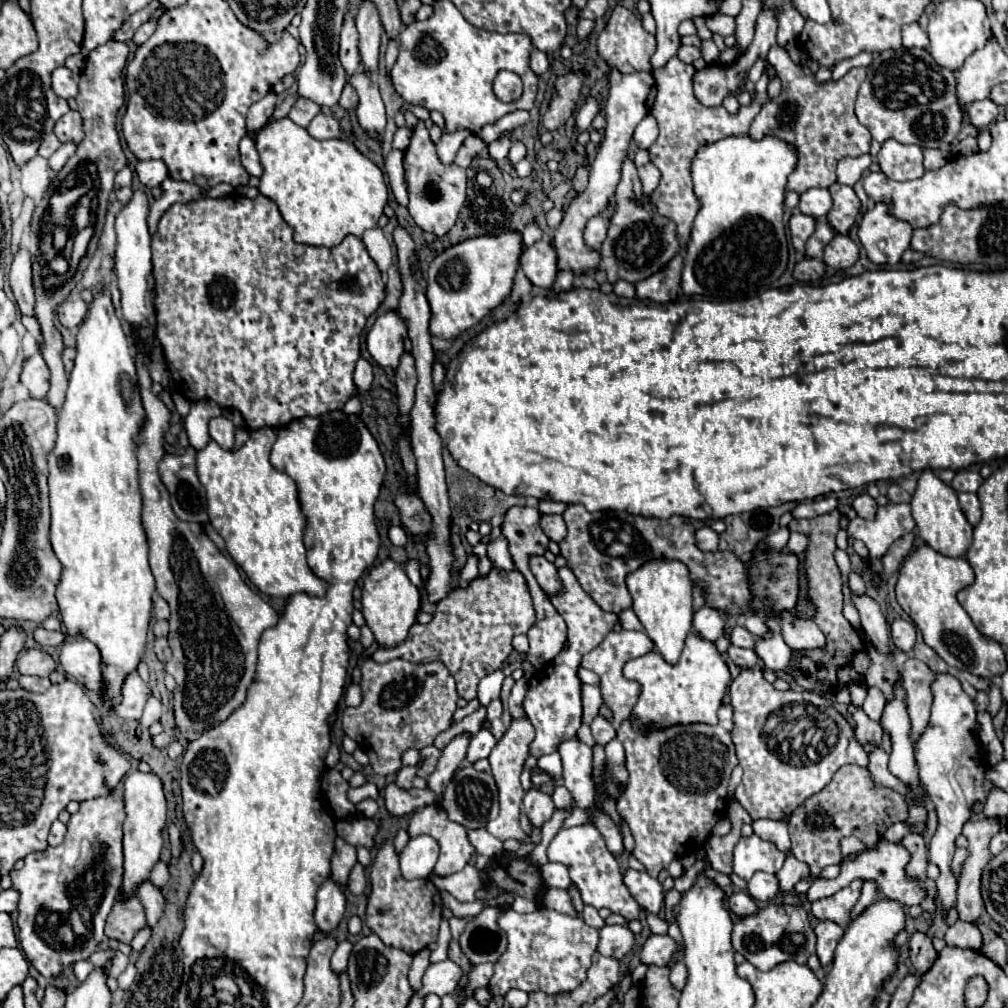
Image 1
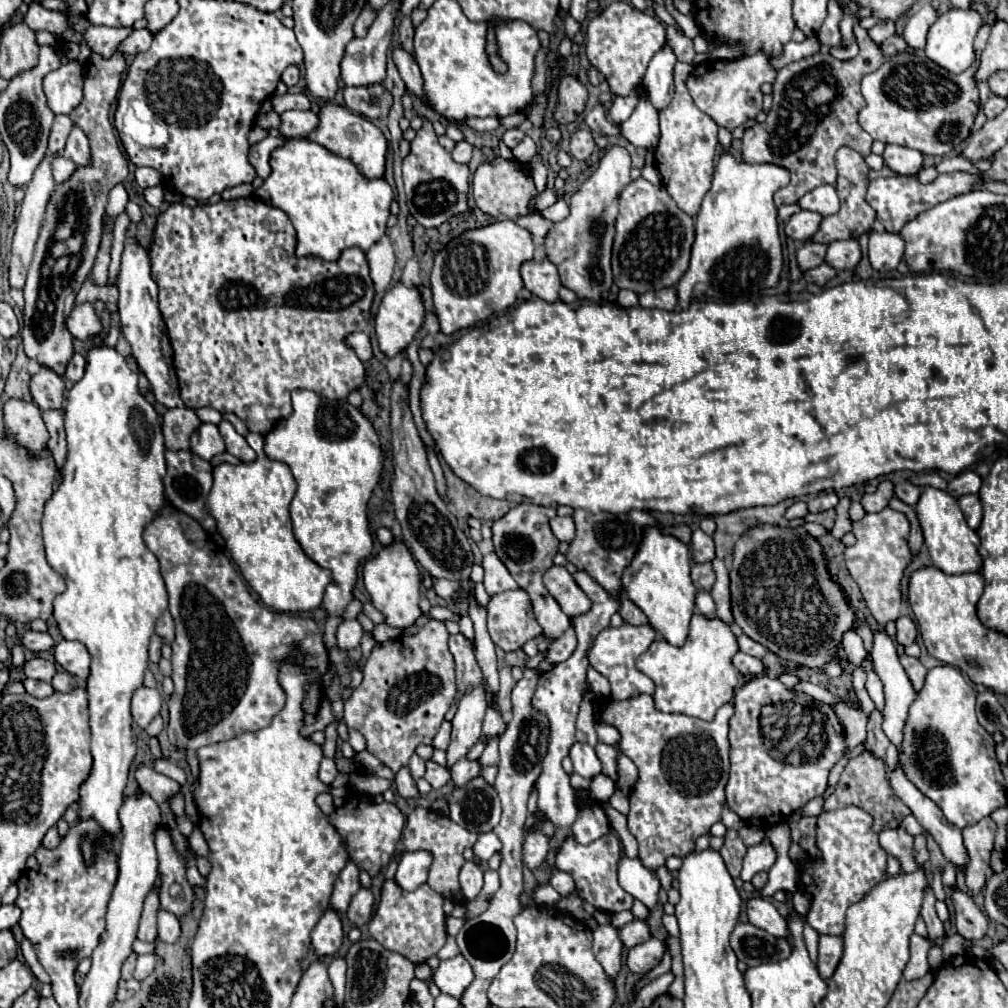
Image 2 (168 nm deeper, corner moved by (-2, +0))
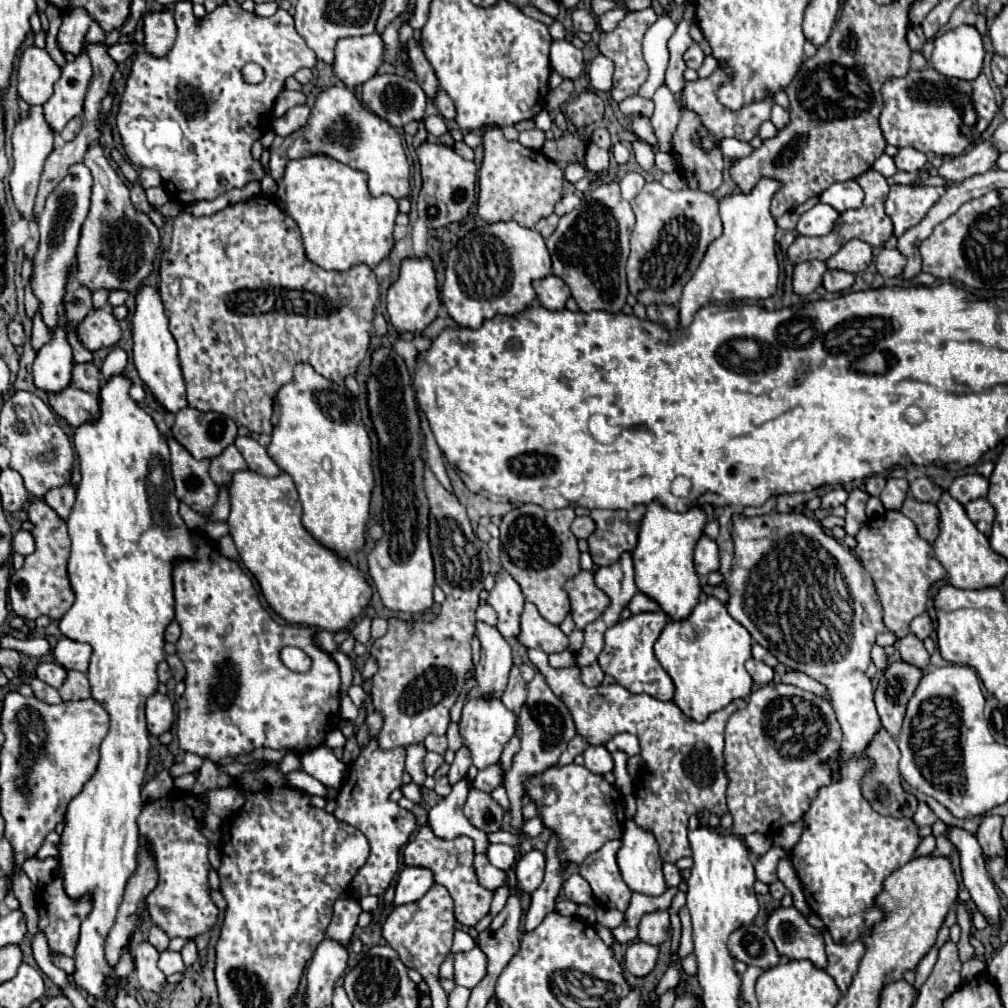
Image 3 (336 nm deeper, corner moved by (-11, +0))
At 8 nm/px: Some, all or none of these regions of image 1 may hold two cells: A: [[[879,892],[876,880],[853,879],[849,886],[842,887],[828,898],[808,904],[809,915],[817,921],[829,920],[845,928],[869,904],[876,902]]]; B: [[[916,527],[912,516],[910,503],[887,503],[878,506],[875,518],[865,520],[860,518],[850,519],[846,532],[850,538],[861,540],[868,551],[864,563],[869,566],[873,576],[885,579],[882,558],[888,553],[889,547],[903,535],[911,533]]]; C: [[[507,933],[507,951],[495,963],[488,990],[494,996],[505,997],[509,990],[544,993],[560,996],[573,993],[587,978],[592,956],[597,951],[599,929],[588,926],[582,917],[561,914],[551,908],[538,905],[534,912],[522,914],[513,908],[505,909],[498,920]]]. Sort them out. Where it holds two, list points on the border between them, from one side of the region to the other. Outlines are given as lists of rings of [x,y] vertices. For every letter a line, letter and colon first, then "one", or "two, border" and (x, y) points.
A: two, border (864, 881), (859, 897), (851, 910), (851, 919)
B: one
C: one

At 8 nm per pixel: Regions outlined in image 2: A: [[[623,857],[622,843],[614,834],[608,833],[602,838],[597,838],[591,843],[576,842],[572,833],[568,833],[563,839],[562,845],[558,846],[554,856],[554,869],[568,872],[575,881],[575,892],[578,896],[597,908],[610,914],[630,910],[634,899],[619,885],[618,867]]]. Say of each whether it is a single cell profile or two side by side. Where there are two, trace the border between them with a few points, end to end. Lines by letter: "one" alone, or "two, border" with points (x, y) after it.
A: one

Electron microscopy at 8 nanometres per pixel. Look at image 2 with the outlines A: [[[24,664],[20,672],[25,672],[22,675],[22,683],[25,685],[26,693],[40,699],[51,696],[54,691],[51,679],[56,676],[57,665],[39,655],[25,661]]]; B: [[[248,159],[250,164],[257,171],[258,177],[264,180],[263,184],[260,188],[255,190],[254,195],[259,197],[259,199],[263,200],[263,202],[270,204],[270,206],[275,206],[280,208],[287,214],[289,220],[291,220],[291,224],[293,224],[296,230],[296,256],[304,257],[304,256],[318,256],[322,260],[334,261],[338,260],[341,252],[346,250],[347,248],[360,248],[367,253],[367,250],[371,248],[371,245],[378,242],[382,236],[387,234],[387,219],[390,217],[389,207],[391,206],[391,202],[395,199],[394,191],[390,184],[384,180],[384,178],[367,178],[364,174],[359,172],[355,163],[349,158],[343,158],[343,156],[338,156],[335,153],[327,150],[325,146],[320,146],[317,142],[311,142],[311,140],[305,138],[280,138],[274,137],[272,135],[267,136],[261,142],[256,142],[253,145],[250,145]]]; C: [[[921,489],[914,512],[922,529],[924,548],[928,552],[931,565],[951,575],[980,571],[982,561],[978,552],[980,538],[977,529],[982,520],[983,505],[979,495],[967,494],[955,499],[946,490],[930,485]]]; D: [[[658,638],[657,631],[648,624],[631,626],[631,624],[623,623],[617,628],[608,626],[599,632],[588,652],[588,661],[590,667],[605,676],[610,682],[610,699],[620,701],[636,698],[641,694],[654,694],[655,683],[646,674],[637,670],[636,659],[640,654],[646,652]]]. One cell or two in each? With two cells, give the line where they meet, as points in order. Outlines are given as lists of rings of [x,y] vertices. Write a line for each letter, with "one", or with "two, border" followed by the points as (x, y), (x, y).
A: two, border (23, 678), (28, 677), (50, 683)
B: two, border (282, 138), (282, 143), (269, 155), (269, 174), (264, 181)
C: two, border (958, 499), (957, 503), (964, 516), (964, 520), (976, 531)
D: one

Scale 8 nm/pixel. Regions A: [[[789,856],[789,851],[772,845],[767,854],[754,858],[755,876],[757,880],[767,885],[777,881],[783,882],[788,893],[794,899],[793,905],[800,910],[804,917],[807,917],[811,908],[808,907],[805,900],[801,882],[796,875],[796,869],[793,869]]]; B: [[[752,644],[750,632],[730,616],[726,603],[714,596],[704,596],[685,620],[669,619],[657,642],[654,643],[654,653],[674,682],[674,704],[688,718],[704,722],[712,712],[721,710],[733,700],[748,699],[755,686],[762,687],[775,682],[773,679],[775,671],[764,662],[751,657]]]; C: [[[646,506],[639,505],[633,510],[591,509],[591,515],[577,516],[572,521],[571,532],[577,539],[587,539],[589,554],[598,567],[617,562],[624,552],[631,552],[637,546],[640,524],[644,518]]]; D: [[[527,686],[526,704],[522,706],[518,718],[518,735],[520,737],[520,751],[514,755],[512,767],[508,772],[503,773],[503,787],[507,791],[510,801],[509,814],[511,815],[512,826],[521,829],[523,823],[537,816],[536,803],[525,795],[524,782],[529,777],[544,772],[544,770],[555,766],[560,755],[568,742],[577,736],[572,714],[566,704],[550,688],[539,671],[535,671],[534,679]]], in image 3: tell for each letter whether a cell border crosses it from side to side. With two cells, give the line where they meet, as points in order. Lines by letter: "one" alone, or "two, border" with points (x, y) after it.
A: two, border (788, 857), (782, 857), (776, 865), (776, 875), (779, 880)
B: two, border (751, 657), (744, 664), (744, 667), (751, 677), (754, 686)
C: two, border (591, 515), (595, 528), (588, 538)
D: two, border (525, 795), (521, 800), (523, 822)

